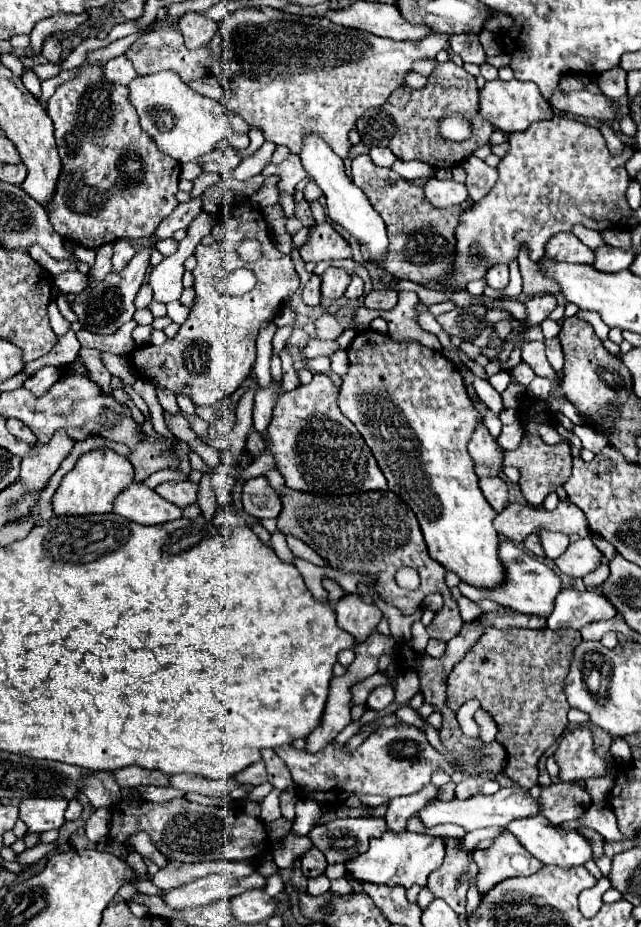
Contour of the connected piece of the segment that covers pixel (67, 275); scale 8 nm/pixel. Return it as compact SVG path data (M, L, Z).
M76 270L60 272L54 276L54 286L66 294L80 294L86 288L86 276Z

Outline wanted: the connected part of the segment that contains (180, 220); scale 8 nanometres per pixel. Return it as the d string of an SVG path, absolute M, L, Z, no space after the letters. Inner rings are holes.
M194 198L194 200L188 200L188 202L184 202L184 204L178 204L176 206L176 210L166 218L166 220L162 220L160 222L160 226L156 228L156 232L150 236L154 242L158 242L158 240L166 240L166 238L170 238L176 230L180 230L180 228L188 228L188 224L190 224L190 220L196 216L196 212L200 212L202 210L202 198Z

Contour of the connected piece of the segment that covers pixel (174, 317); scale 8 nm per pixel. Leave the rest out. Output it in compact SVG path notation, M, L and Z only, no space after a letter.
M175 300L166 304L166 308L166 316L168 316L172 322L178 322L178 324L184 324L184 320L186 320L188 314L190 314L190 308L186 308L180 300Z

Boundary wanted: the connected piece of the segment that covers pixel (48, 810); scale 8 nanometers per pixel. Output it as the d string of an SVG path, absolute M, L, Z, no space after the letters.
M62 796L56 798L26 798L20 802L20 820L28 826L30 832L58 830L64 824L64 810L68 800Z

